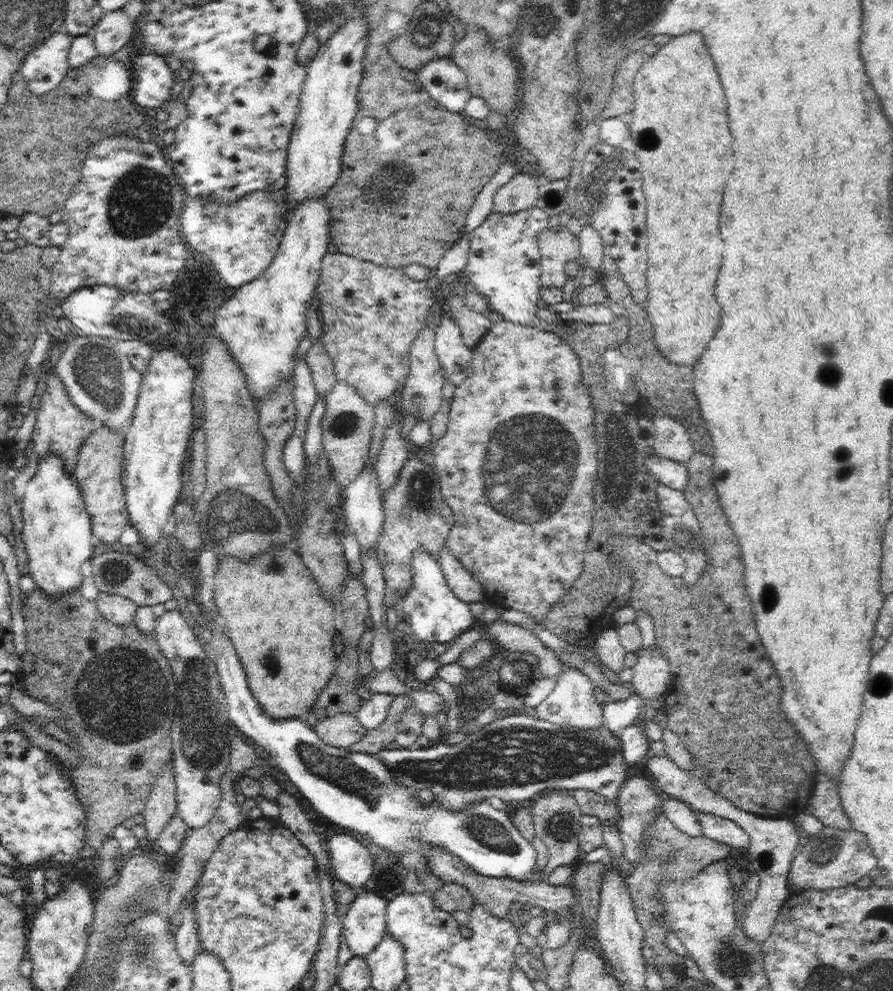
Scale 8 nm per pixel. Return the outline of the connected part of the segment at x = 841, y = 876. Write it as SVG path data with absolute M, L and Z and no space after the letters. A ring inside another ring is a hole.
M823 826L823 828L816 833L816 836L810 837L805 846L802 846L800 852L796 852L790 874L788 874L788 894L802 889L812 888L816 886L818 889L830 889L848 886L855 884L862 876L868 875L868 872L876 868L876 855L872 853L872 848L868 844L868 837L858 830L841 830L840 828L831 828L830 826Z

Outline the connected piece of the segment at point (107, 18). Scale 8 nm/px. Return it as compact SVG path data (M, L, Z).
M121 9L105 12L91 31L98 56L106 59L120 48L124 48L134 34L136 34L134 20Z

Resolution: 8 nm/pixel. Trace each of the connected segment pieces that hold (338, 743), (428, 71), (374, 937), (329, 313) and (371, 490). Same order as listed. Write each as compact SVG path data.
M338 712L324 717L314 722L312 727L324 743L345 749L358 742L368 731L351 712Z
M450 56L428 61L416 74L433 100L450 112L463 113L472 95L466 74Z
M364 886L356 888L354 901L342 921L342 935L354 955L367 957L386 935L388 901Z
M326 252L324 258L322 258L321 264L321 274L318 284L316 284L316 293L318 294L318 299L315 299L314 302L314 311L320 312L322 329L324 332L322 334L322 345L325 346L327 354L332 359L332 364L334 365L334 372L336 373L336 378L340 381L344 381L352 387L358 389L358 393L366 399L368 405L375 407L381 400L387 399L389 401L395 401L398 392L404 387L406 376L409 373L409 364L410 364L410 350L411 344L414 343L417 334L420 333L422 327L426 327L427 316L429 312L438 312L442 308L441 294L435 289L434 286L430 285L426 281L416 281L408 277L400 267L388 267L385 265L377 265L374 262L360 260L359 258L354 258L340 252Z
M366 459L360 476L343 490L341 506L360 550L375 549L385 520L376 467Z

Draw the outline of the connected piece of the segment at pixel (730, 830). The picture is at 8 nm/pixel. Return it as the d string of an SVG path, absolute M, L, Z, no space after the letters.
M693 810L693 813L700 822L704 836L730 845L734 854L746 853L749 850L750 838L748 834L733 820L698 810Z

